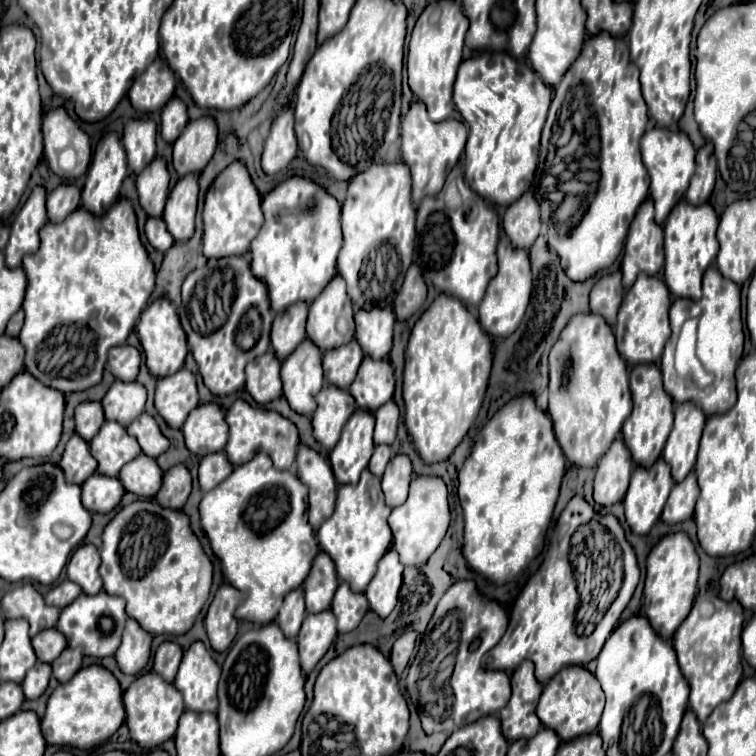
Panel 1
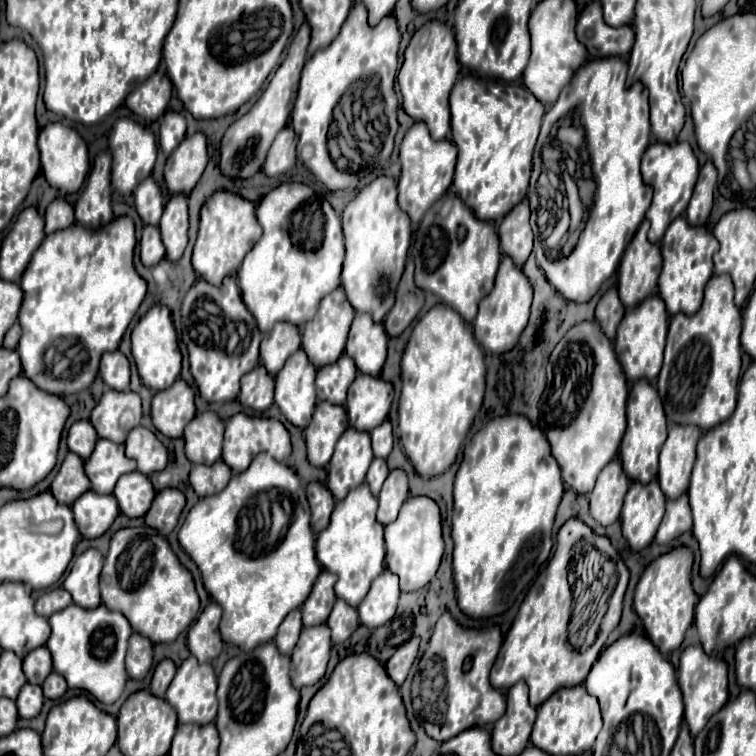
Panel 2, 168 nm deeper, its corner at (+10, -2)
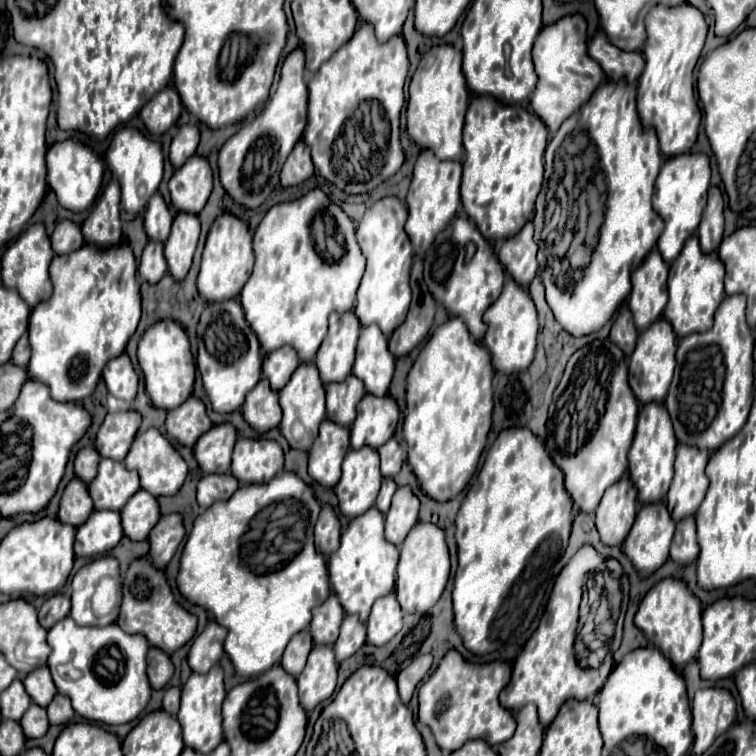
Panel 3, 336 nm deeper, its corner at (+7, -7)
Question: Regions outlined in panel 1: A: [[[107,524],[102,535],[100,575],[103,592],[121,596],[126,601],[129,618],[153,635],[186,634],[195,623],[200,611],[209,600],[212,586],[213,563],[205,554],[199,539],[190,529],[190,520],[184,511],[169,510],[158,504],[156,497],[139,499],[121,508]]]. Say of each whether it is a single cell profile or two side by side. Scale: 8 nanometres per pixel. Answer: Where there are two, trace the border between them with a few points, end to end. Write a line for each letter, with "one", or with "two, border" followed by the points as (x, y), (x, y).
A: one

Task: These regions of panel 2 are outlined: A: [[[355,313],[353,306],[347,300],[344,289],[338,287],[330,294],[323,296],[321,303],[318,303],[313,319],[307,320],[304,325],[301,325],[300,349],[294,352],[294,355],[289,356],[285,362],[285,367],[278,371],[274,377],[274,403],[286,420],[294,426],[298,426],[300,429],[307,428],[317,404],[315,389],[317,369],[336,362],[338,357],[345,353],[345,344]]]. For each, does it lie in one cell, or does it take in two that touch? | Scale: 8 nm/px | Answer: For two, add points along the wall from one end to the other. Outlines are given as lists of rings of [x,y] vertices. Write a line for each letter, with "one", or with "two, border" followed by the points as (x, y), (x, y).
A: two, border (301, 346), (309, 358), (316, 369)

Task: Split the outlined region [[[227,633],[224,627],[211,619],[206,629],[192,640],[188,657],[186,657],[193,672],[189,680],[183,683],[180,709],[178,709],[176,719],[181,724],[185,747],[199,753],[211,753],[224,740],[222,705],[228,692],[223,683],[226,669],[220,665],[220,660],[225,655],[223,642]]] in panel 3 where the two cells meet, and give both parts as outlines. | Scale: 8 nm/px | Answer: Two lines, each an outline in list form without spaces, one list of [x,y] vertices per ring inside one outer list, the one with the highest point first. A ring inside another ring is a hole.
[[[211,619],[206,629],[192,640],[186,657],[192,673],[206,674],[213,666],[220,664],[225,655],[223,642],[227,633],[224,627]]]
[[[220,664],[206,674],[192,673],[189,680],[183,683],[180,709],[176,719],[181,724],[181,732],[185,747],[198,751],[199,753],[211,753],[224,740],[224,731],[222,726],[222,705],[226,694],[225,683],[223,683],[226,674],[225,667]]]

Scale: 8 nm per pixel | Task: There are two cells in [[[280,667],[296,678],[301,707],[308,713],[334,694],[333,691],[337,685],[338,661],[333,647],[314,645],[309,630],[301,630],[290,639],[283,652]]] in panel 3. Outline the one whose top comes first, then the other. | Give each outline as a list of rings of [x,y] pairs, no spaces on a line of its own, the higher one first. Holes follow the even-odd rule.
[[[301,630],[290,639],[285,652],[283,652],[280,667],[293,678],[298,677],[305,669],[313,647],[310,631]]]
[[[314,645],[307,665],[296,677],[301,707],[311,712],[319,703],[329,699],[337,685],[338,661],[333,647]]]

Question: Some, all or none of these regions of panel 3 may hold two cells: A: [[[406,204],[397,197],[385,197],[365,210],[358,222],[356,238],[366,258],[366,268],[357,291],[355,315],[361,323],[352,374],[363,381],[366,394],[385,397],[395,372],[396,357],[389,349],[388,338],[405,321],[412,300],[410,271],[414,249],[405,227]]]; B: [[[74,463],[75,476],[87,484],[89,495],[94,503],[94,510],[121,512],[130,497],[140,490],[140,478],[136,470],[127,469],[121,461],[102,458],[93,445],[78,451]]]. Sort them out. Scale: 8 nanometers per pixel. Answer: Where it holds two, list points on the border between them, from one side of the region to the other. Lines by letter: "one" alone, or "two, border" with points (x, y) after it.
A: two, border (362, 326), (374, 323), (388, 337)
B: two, border (101, 457), (97, 465), (96, 475), (88, 485)

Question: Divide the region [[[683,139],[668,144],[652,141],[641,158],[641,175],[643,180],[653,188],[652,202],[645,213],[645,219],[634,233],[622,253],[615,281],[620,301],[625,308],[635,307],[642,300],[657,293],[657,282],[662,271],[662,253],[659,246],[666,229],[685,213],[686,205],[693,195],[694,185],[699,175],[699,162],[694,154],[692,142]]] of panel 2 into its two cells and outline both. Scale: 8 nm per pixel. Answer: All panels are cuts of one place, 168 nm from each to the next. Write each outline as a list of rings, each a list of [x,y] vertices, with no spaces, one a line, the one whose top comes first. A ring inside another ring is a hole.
[[[680,139],[671,144],[652,141],[641,158],[641,175],[653,188],[652,202],[645,213],[645,219],[650,223],[647,238],[653,243],[661,243],[669,225],[685,213],[698,179],[700,166],[692,151],[692,142],[682,141]]]
[[[644,219],[638,231],[634,233],[633,240],[628,243],[625,252],[622,253],[619,262],[619,268],[615,276],[615,280],[618,278],[618,282],[615,281],[615,284],[620,301],[622,301],[625,308],[635,307],[642,300],[657,293],[657,282],[662,271],[663,260],[659,243],[650,242],[647,238],[649,228],[649,220]]]

